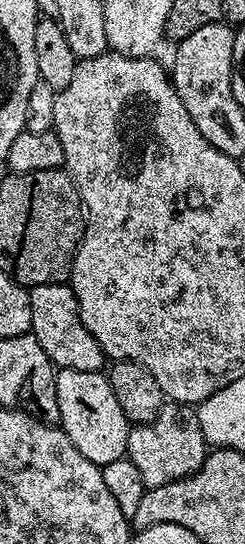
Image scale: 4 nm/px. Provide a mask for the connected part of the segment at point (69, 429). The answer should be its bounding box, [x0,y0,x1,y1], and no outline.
[55,369,129,467]

